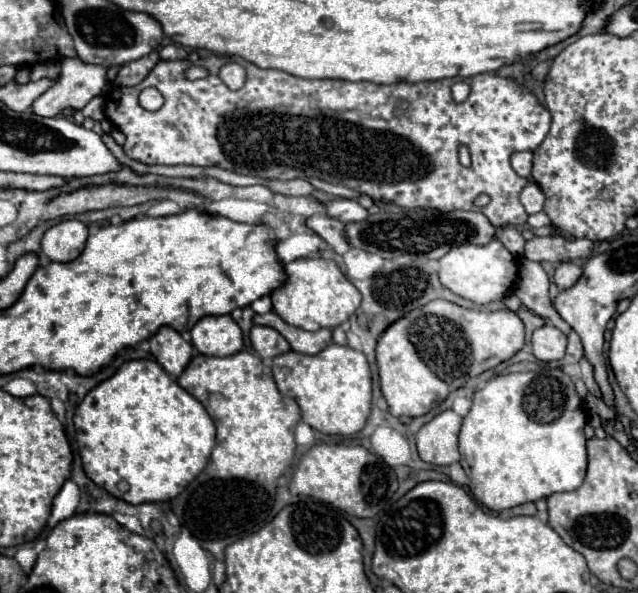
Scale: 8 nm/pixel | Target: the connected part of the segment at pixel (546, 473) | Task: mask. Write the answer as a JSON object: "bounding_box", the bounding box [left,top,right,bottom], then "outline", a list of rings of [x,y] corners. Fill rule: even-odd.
{"bounding_box":[459,370,587,512],"outline":[[[563,370],[513,372],[489,380],[475,392],[473,406],[463,418],[459,434],[461,465],[469,476],[470,493],[489,510],[501,512],[525,502],[537,502],[555,492],[577,490],[587,472],[585,422],[587,414],[583,412],[581,398],[575,392],[573,380]]]}

